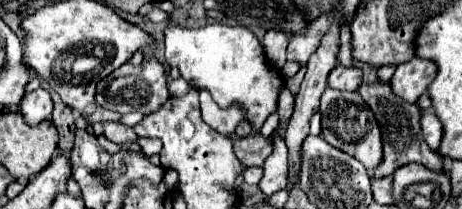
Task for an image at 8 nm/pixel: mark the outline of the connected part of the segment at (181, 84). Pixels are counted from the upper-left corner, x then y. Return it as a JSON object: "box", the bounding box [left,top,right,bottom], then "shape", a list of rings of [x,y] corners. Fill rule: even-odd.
{"box":[168,79,194,97],"shape":[[[176,79],[176,81],[172,81],[170,85],[168,85],[168,91],[170,91],[170,95],[172,97],[182,97],[182,95],[186,95],[190,89],[194,89],[186,79]]]}

